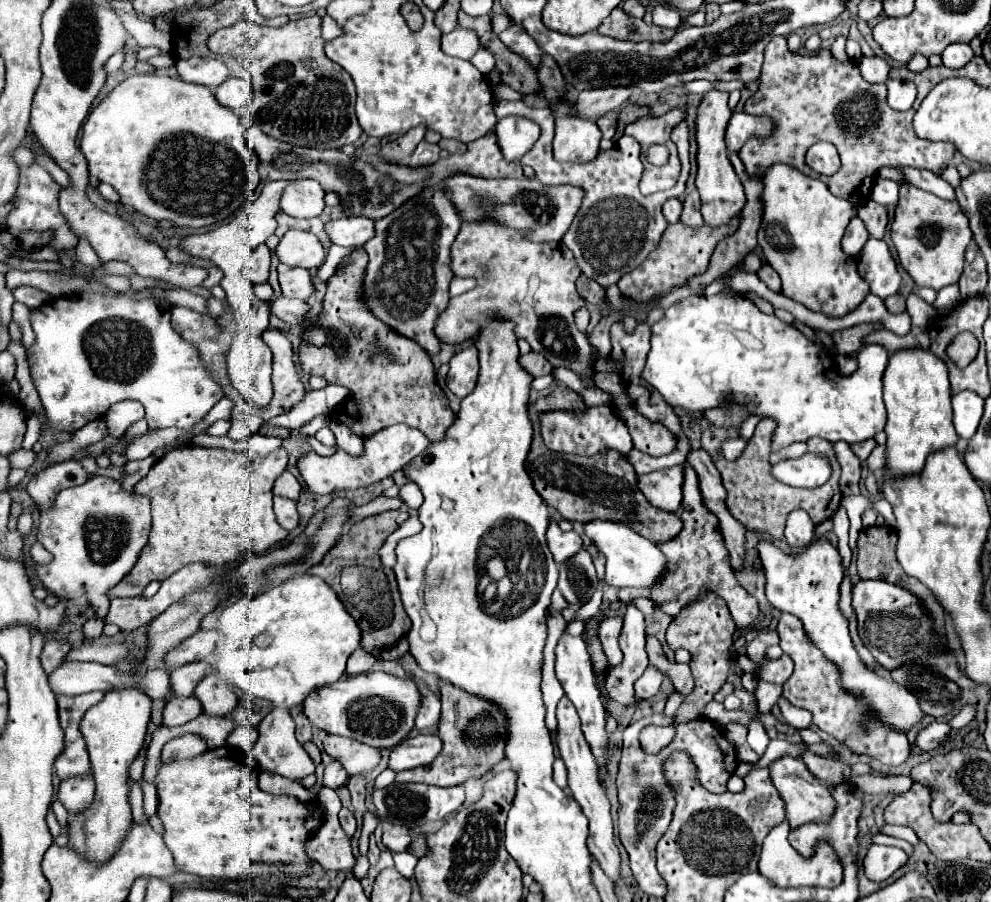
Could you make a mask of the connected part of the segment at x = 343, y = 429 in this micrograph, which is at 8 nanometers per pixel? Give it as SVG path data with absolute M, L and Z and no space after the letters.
M331 420L329 424L331 432L335 434L335 440L337 440L337 446L353 456L357 456L359 452L363 452L363 438L359 438L357 434L353 434L345 424L337 422L337 420Z

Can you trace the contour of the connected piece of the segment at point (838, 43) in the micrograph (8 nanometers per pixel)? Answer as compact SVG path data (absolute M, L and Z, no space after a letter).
M837 36L835 38L835 42L833 42L833 46L831 46L831 52L833 52L833 56L837 58L837 60L841 60L841 62L845 62L845 60L849 60L847 58L847 54L845 54L845 36Z

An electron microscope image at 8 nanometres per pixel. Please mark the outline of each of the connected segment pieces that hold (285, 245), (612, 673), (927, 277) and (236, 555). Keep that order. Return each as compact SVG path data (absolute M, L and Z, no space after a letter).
M289 230L277 246L277 258L287 266L311 270L319 268L325 262L325 250L315 234L303 230Z
M629 602L627 612L625 612L625 624L619 636L623 662L609 668L607 682L605 682L609 696L617 700L619 704L637 706L642 701L641 698L635 696L633 684L649 664L647 652L645 652L645 636L647 636L645 634L645 614L635 604Z
M903 184L899 192L899 204L895 208L895 218L891 222L891 240L897 248L901 266L909 272L917 286L927 286L941 290L949 284L957 284L963 262L965 248L971 242L971 228L967 216L957 202L947 202L915 188L913 184Z
M181 446L163 458L159 458L149 474L135 486L137 494L149 496L151 500L151 534L135 568L109 592L109 598L125 598L139 596L143 588L151 580L163 582L173 572L181 570L187 564L203 562L203 564L231 564L241 560L247 554L261 554L275 544L281 544L287 538L287 530L283 530L273 514L273 494L271 488L279 474L286 469L288 454L283 447L267 456L257 452L233 452L225 448L201 448L201 446Z

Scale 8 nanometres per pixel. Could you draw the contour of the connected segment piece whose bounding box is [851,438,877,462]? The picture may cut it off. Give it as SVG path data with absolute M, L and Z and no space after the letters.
M871 438L871 440L865 440L865 442L857 442L857 444L851 444L851 450L855 452L855 456L861 460L861 462L865 462L867 458L869 458L869 454L871 454L871 450L877 446L877 442Z

